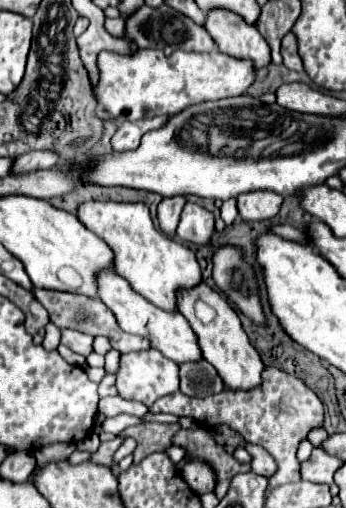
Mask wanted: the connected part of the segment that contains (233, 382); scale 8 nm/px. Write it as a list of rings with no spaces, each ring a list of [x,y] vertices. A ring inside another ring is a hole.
[[[202,283],[202,285],[198,285],[198,289],[190,289],[190,291],[182,293],[182,297],[178,297],[178,311],[188,319],[192,331],[198,337],[202,355],[206,357],[206,361],[210,365],[214,365],[214,369],[222,377],[226,389],[232,389],[232,391],[242,389],[244,391],[244,389],[256,389],[256,387],[260,387],[264,363],[260,361],[260,355],[254,349],[254,345],[248,341],[248,335],[244,333],[238,315],[234,313],[234,309],[226,303],[226,299],[222,295],[218,295],[214,289],[210,289],[206,283]],[[196,301],[204,301],[206,305],[210,305],[216,311],[216,319],[212,323],[202,325],[196,319],[196,315],[194,315],[194,303]]]

